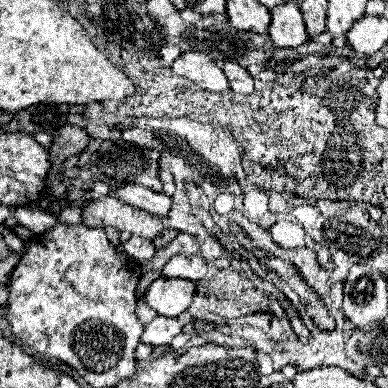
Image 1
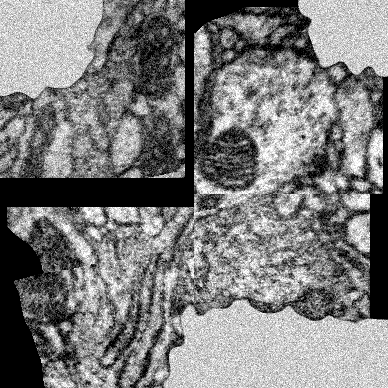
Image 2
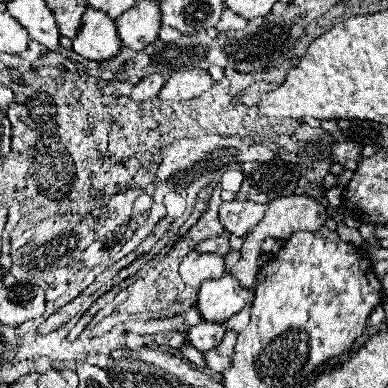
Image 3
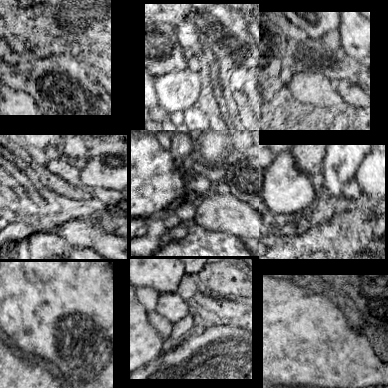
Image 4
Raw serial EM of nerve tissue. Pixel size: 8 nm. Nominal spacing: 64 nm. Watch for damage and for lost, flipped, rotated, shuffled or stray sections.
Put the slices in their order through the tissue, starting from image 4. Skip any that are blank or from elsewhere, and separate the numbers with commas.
4, 3, 2, 1

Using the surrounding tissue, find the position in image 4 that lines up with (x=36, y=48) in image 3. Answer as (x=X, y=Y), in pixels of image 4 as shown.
(x=353, y=185)

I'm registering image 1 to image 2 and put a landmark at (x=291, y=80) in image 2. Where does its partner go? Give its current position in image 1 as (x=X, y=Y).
(x=53, y=259)

